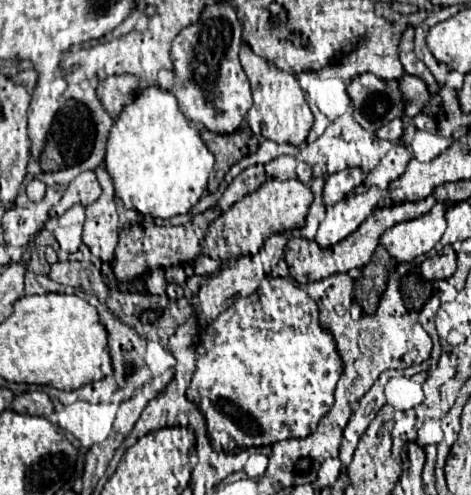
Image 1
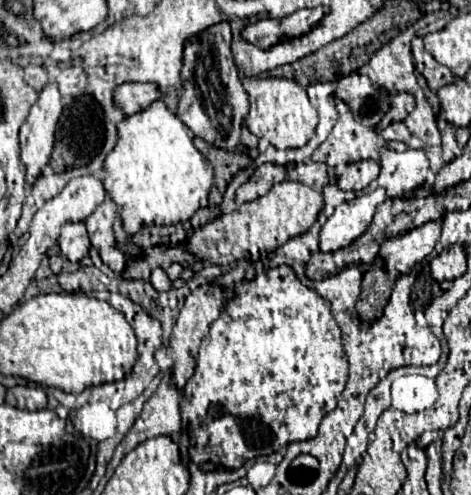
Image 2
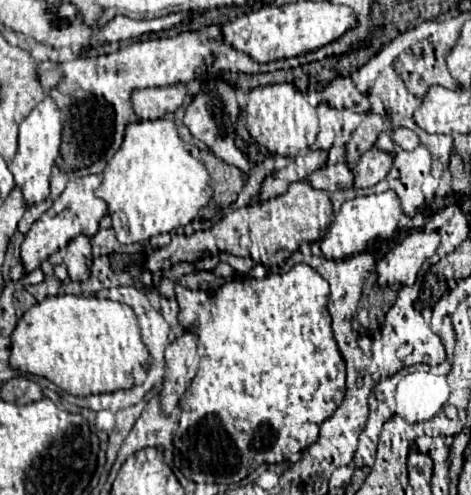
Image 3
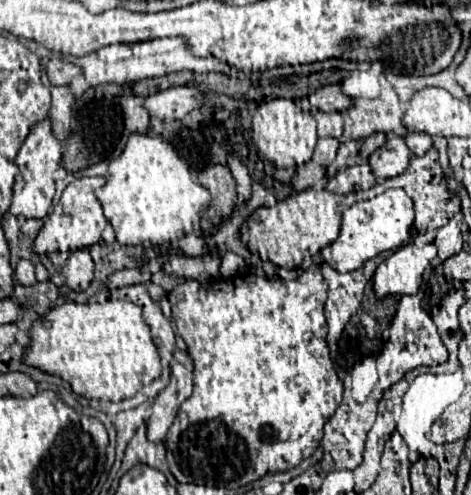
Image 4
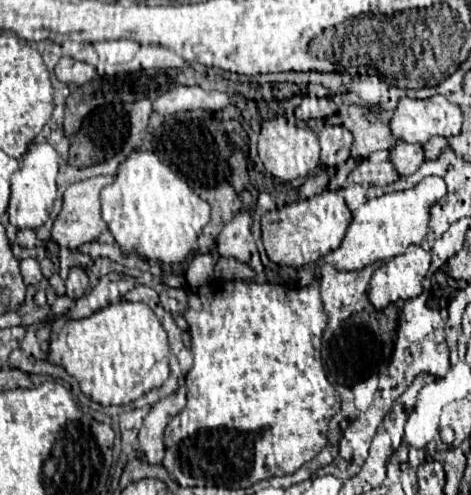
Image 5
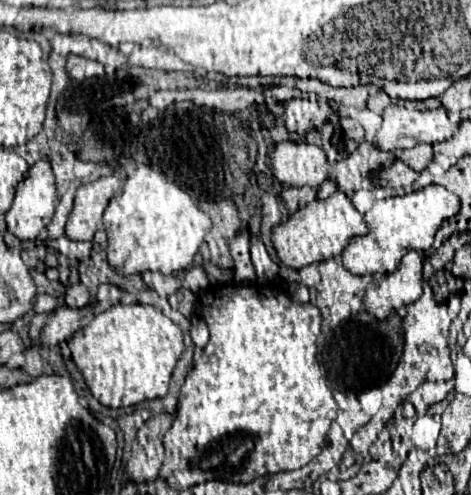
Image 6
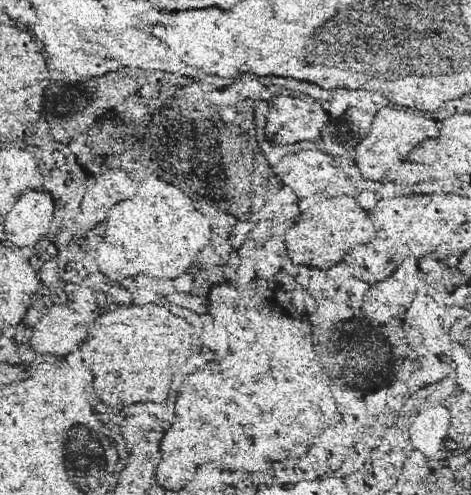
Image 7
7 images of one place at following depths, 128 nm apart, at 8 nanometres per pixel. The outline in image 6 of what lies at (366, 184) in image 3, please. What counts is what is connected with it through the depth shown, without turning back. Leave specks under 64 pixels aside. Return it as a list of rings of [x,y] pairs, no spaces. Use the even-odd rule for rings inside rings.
[[[418,144],[410,150],[402,150],[400,160],[406,162],[410,168],[422,172],[432,162],[432,144]]]

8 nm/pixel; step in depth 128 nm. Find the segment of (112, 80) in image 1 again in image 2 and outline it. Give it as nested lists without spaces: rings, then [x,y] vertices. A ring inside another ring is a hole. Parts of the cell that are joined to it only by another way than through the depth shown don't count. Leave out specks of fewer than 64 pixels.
[[[128,82],[116,88],[114,92],[114,100],[116,104],[128,114],[136,114],[142,112],[144,108],[148,108],[148,104],[162,100],[164,92],[156,86],[156,84],[136,84],[136,82]]]

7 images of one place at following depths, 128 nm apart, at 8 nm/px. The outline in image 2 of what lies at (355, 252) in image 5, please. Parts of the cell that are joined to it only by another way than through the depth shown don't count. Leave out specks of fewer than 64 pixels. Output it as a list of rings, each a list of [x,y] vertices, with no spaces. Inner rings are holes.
[[[376,188],[368,194],[356,196],[354,200],[342,202],[336,206],[334,214],[326,220],[320,230],[320,250],[322,252],[336,252],[352,244],[358,236],[368,230],[376,208],[386,200],[384,188]]]

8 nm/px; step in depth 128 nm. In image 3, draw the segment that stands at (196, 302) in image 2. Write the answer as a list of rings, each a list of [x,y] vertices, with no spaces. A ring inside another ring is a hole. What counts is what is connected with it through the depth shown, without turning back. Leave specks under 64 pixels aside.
[[[184,332],[166,348],[164,384],[160,392],[160,412],[164,412],[164,416],[172,416],[178,408],[180,398],[198,372],[198,362],[196,336],[192,332]]]

